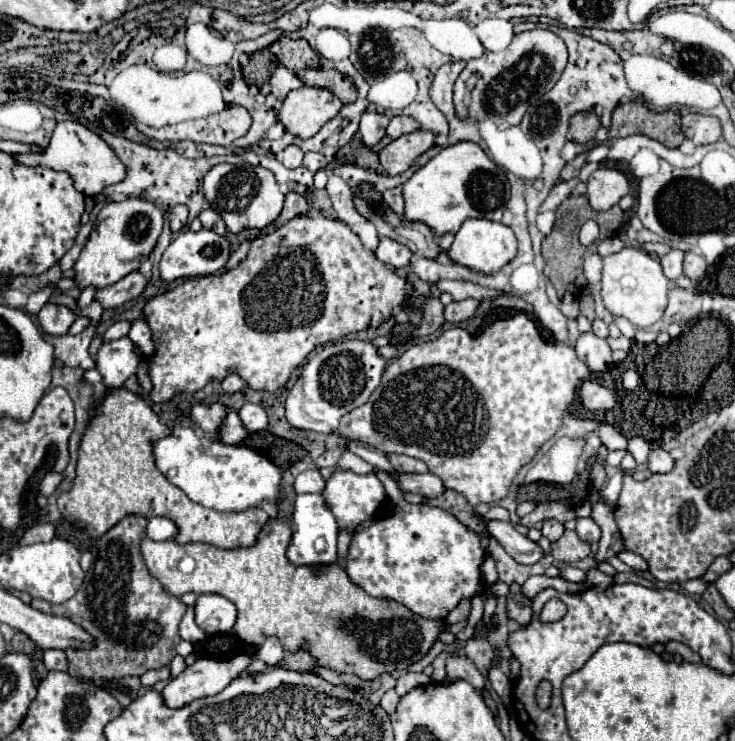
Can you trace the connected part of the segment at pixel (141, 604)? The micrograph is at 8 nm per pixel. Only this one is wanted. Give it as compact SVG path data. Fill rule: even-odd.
M127 515L123 521L119 521L113 529L109 529L103 537L95 541L95 549L93 549L95 559L89 571L85 573L85 579L79 591L75 593L75 597L71 597L69 601L61 605L47 605L41 599L31 601L33 609L47 613L47 607L49 607L51 615L59 615L59 617L73 621L75 625L83 627L95 639L93 649L65 649L67 663L69 663L67 673L75 679L81 679L81 681L107 679L109 681L109 679L121 679L129 675L141 677L149 669L161 669L169 665L171 659L177 655L175 647L181 641L177 631L179 631L179 623L187 607L181 603L179 597L165 593L161 583L149 575L145 561L141 557L141 551L139 551L139 537L145 533L145 523L147 523L145 517Z

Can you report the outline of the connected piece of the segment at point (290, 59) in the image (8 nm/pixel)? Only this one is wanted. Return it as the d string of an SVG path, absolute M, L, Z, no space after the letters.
M279 39L279 53L277 59L289 69L289 71L303 71L303 69L317 69L319 67L319 55L311 49L311 45L305 39Z

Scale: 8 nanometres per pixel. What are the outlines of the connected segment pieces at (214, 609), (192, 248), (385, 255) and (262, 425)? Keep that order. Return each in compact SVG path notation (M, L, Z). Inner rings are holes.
M215 593L199 595L193 609L195 609L195 623L207 635L229 633L237 619L235 605L223 595L215 595Z
M201 229L197 233L193 231L181 231L165 249L161 263L159 263L159 275L161 281L171 283L175 279L183 279L183 277L197 277L197 275L211 275L217 273L219 269L225 267L227 259L231 253L231 243L225 237L219 237L213 231Z
M383 237L379 241L379 247L377 247L375 255L385 265L389 265L393 269L399 269L399 267L407 267L409 265L409 259L411 259L413 253L405 245L401 245L401 243L397 243L397 241L389 239L389 237Z
M243 403L243 407L237 411L243 427L249 431L249 433L257 433L257 431L263 431L267 429L267 413L261 405L255 405L255 403Z

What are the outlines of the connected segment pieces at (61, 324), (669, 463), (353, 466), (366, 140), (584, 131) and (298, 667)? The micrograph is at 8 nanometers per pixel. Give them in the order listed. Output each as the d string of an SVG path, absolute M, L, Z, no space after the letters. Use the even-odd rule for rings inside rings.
M47 303L37 313L37 321L43 333L47 335L65 335L75 319L77 319L77 313L73 313L65 305L55 305L55 303Z
M663 449L651 451L651 455L649 455L649 471L651 473L669 473L673 469L673 465L675 465L675 461L667 451L663 451Z
M349 449L343 451L343 455L339 457L337 465L339 465L339 469L349 469L349 471L359 473L359 475L369 475L369 473L375 471L373 465L369 465L367 461L363 461L359 455L355 455L355 453L349 451Z
M367 111L361 117L359 123L359 135L365 147L373 147L375 143L379 143L385 137L385 129L389 125L389 117L377 113L377 111Z
M585 111L585 113L577 113L571 123L569 123L569 131L571 131L571 139L575 143L589 143L595 139L597 131L601 127L599 117L593 111Z
M299 649L291 655L287 655L283 659L283 665L285 665L285 669L293 669L293 671L311 671L311 667L315 667L317 661L309 655L309 651Z

